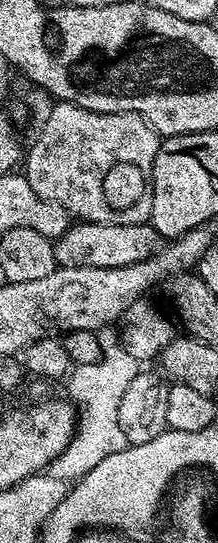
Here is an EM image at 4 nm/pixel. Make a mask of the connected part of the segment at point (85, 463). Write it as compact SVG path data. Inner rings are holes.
M108 325L97 332L101 358L89 365L75 365L69 373L69 395L78 407L77 427L66 450L49 464L49 475L59 480L69 482L80 479L86 473L98 466L111 454L121 453L129 447L122 424L118 420L119 403L126 394L127 387L140 371L140 362L134 358L121 341L119 329Z

